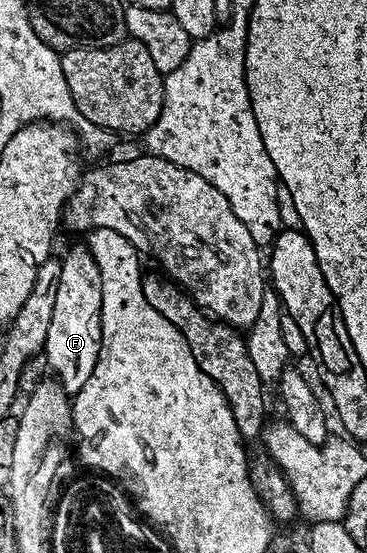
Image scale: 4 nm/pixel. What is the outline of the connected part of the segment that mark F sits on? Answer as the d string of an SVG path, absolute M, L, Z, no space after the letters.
M81 243L62 256L54 312L43 352L48 370L52 370L50 372L70 397L83 389L98 363L102 347L101 313L102 274L88 246Z

